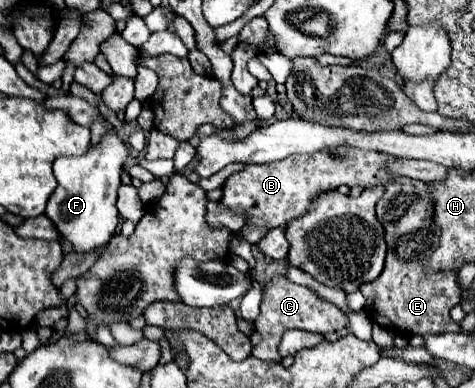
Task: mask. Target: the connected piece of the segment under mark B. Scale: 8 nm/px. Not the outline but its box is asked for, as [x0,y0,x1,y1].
[221,146,393,228]

